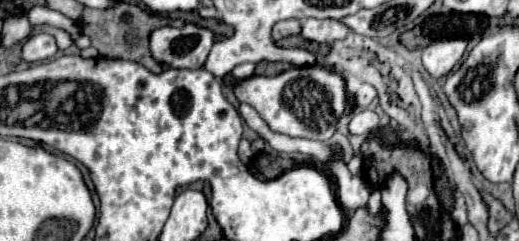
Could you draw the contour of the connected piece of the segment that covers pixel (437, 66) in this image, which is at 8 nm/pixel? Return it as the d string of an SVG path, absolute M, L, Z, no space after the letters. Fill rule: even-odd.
M462 38L434 40L422 50L422 64L430 76L448 74L464 56L468 42Z

